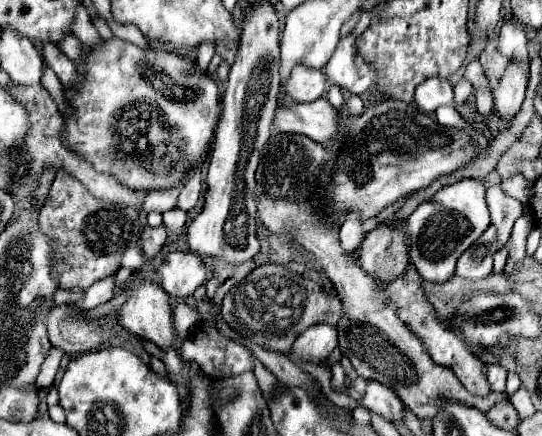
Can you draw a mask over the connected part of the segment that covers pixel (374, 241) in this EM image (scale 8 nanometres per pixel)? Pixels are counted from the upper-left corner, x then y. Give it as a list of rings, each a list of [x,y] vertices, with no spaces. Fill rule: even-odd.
[[[380,225],[374,233],[366,233],[358,263],[370,277],[380,281],[390,281],[402,275],[408,265],[404,229]]]

